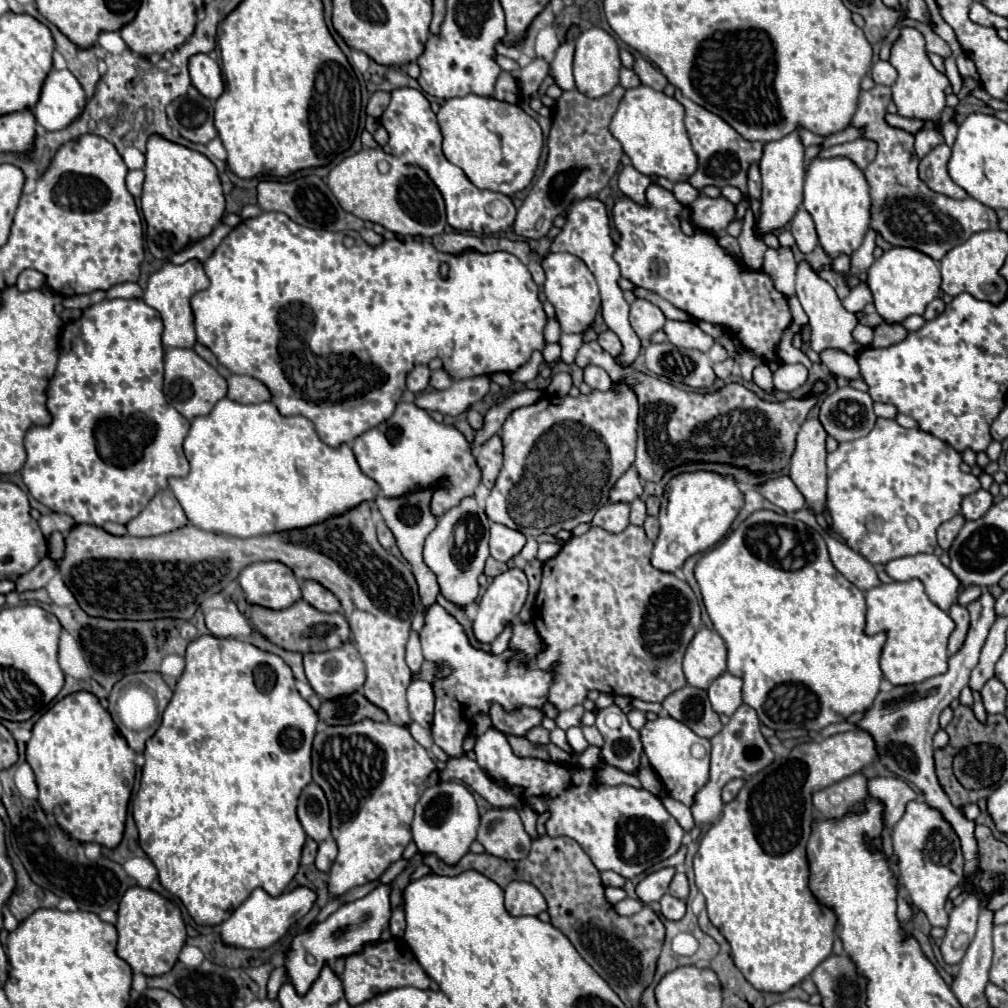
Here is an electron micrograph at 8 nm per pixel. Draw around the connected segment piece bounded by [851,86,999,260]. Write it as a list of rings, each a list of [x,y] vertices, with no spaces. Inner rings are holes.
[[[875,86],[861,90],[857,112],[851,120],[853,126],[865,128],[865,138],[877,142],[877,156],[865,168],[865,178],[871,186],[871,228],[877,230],[893,246],[915,248],[933,260],[941,260],[953,246],[963,244],[971,234],[981,230],[995,230],[999,218],[995,210],[967,196],[955,200],[933,192],[917,176],[919,158],[913,150],[913,134],[893,128],[885,122],[887,104],[891,102],[889,86]]]

